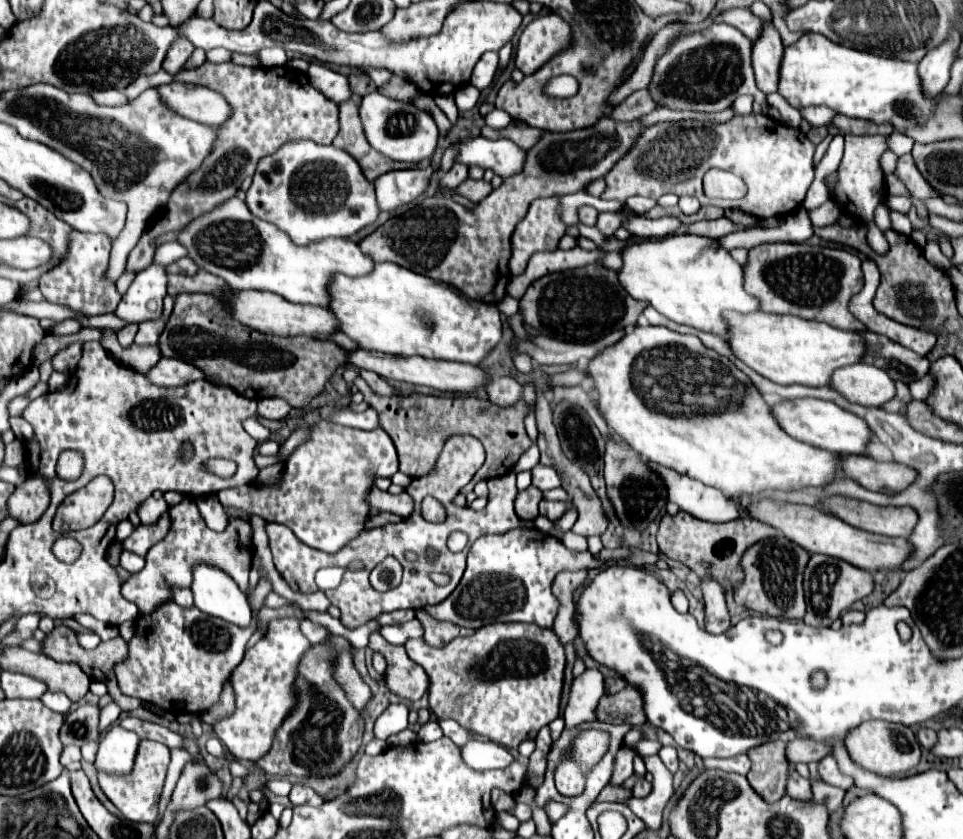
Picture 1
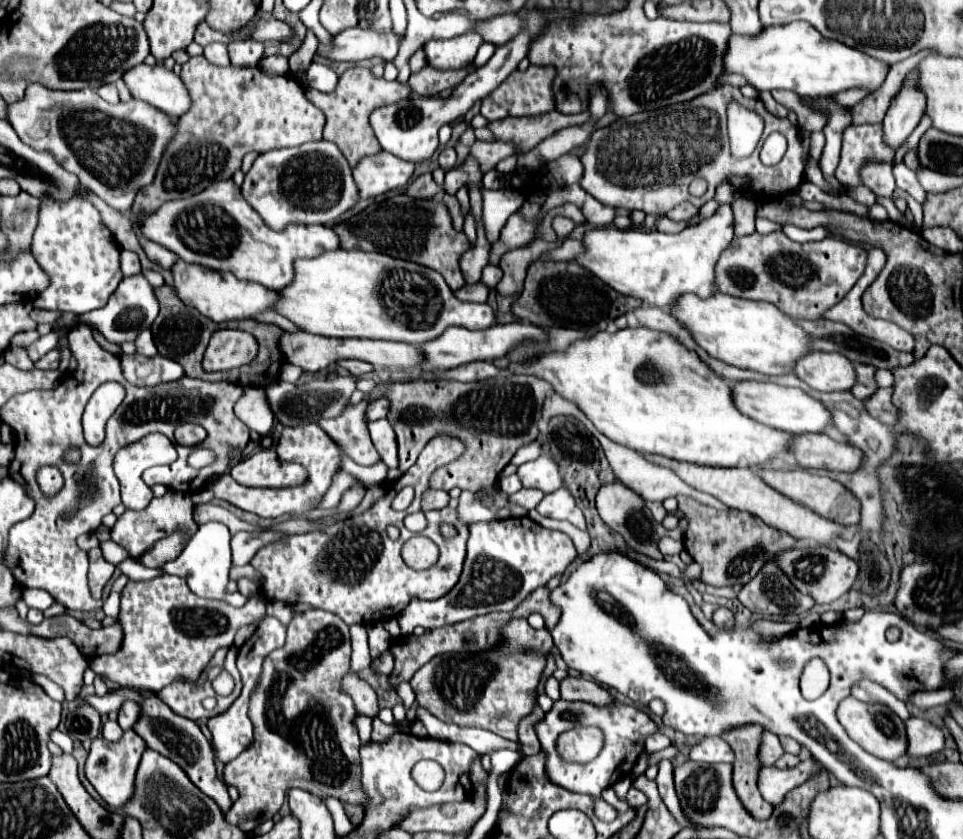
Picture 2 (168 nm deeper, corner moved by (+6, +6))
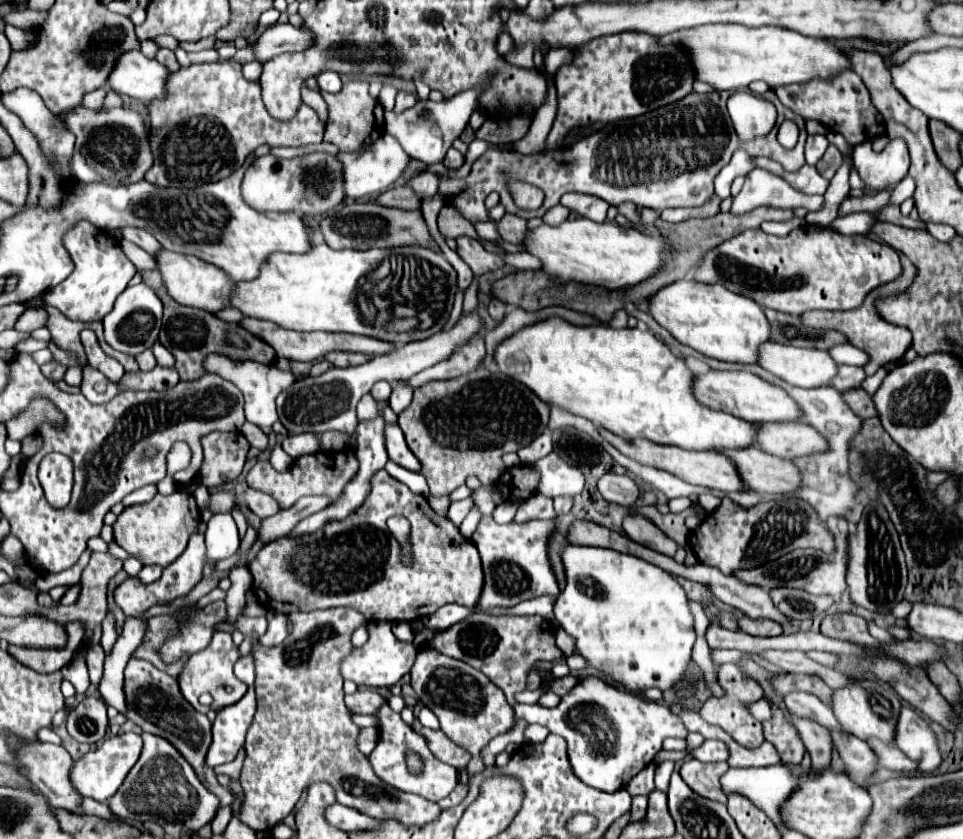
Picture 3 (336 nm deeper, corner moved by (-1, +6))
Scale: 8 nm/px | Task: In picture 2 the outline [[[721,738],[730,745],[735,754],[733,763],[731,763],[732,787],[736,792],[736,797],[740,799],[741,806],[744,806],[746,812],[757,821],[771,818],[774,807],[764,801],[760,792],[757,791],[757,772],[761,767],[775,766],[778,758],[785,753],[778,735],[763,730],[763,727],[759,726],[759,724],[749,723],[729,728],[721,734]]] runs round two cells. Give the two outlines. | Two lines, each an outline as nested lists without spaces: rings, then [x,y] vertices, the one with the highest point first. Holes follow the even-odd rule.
[[[749,723],[729,728],[721,738],[730,745],[735,757],[732,766],[732,787],[741,806],[757,821],[772,817],[774,807],[762,799],[757,791],[757,772],[761,769],[757,758],[763,727]]]
[[[763,730],[760,739],[760,746],[757,751],[757,758],[761,767],[775,766],[776,761],[780,756],[783,756],[785,751],[780,744],[778,735]]]

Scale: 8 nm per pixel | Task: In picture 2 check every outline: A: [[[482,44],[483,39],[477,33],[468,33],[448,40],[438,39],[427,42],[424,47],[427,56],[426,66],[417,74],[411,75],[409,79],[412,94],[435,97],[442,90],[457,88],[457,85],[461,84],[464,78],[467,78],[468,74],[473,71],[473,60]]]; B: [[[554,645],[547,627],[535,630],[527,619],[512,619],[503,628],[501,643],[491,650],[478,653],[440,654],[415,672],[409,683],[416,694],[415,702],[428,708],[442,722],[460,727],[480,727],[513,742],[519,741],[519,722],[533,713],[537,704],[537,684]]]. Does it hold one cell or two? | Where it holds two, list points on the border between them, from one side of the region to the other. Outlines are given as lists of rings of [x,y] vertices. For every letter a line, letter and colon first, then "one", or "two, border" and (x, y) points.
A: two, border (427, 63), (442, 70), (458, 68), (472, 63)
B: one

